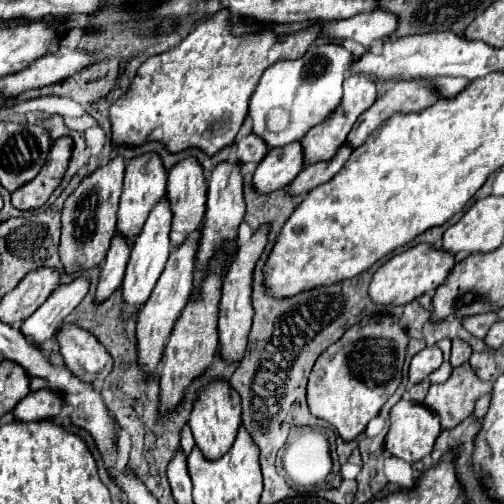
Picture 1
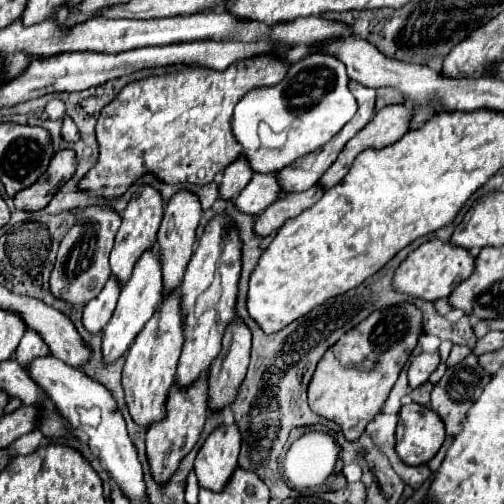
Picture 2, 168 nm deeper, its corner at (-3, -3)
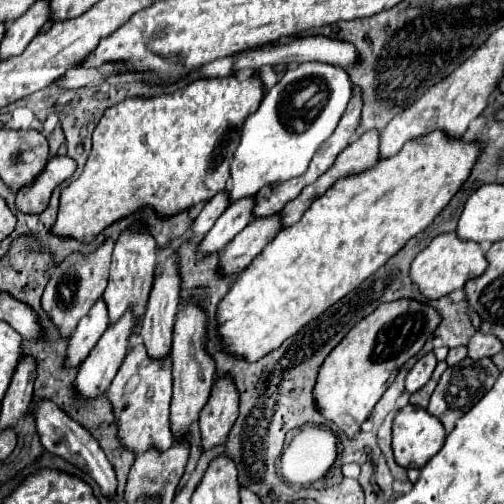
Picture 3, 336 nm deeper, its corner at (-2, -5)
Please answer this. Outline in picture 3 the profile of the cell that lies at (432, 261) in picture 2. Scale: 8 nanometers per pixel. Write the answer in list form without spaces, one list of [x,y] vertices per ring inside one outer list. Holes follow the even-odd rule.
[[[446,233],[446,235],[434,237],[432,243],[416,255],[410,267],[410,279],[426,299],[440,299],[450,295],[456,289],[462,289],[468,279],[480,277],[486,267],[488,263],[478,243],[462,241],[456,237],[456,233]]]

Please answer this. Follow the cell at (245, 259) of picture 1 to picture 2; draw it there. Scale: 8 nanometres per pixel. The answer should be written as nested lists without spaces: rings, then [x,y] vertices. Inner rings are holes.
[[[233,319],[223,335],[223,349],[209,369],[209,409],[221,411],[235,401],[239,385],[247,373],[251,351],[251,331],[241,319]]]

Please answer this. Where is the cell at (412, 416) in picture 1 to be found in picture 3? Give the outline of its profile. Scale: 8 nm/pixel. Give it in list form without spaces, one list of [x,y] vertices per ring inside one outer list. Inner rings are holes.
[[[406,405],[394,417],[394,459],[406,469],[422,469],[442,449],[444,439],[442,423],[422,407]]]

